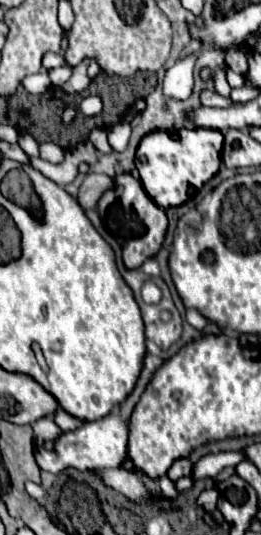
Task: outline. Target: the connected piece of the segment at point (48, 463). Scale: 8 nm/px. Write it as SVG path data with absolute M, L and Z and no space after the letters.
M145 354L143 358L143 370L141 370L141 376L133 388L133 392L129 394L129 398L119 404L117 408L113 408L113 412L101 420L95 420L95 422L85 422L85 426L81 426L79 430L75 432L63 432L63 436L55 442L55 450L53 452L35 452L35 460L39 464L41 470L45 472L51 472L51 474L57 474L69 466L77 468L77 470L105 470L105 468L121 468L127 460L127 424L129 424L129 416L133 412L133 406L137 404L141 392L147 388L149 380L153 378L155 370L163 364L163 358L161 356L155 356L155 354Z

